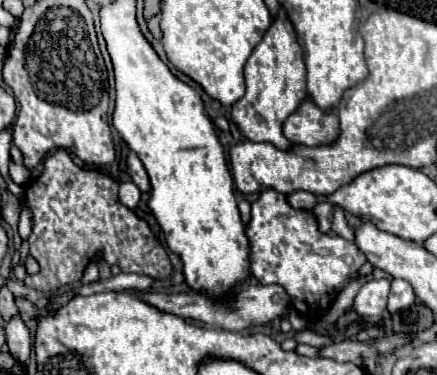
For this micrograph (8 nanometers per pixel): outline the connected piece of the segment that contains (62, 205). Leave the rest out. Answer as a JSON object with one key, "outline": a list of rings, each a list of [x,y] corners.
{"outline":[[[65,150],[47,156],[43,174],[25,188],[29,208],[33,210],[33,232],[27,240],[29,254],[41,270],[37,274],[21,272],[19,280],[43,292],[77,282],[99,251],[109,266],[117,265],[123,272],[151,276],[153,280],[167,278],[171,262],[165,248],[155,240],[149,224],[121,204],[118,190],[119,185],[111,176],[75,166]]]}

